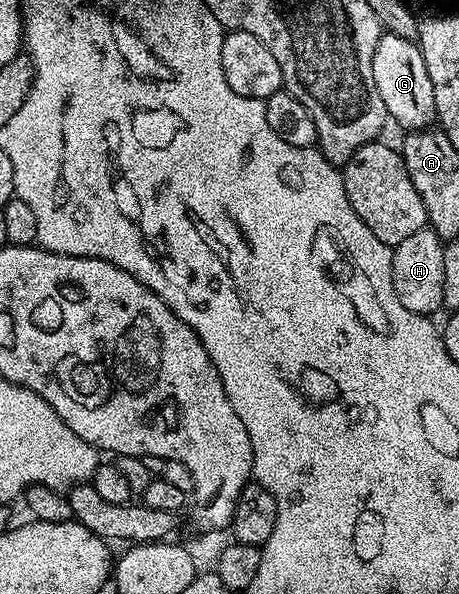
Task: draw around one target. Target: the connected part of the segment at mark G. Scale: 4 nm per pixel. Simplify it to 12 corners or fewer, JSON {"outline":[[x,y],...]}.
{"outline":[[382,35],[371,70],[386,117],[404,130],[437,119],[414,41]]}

